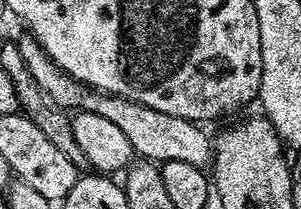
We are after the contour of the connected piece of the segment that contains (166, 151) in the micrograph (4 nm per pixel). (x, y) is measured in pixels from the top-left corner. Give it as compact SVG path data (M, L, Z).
M23 35L23 38L18 38L17 44L22 57L25 58L25 65L29 67L29 71L33 74L33 79L37 79L37 83L45 91L45 95L49 95L49 99L53 99L53 103L57 103L65 111L82 111L105 115L105 119L111 120L124 133L125 139L129 139L132 154L138 155L142 160L156 163L181 159L181 163L193 163L200 167L207 167L212 164L213 141L210 136L207 138L207 133L203 130L206 128L202 124L186 121L177 115L165 115L165 111L153 111L153 107L145 107L136 101L126 101L124 97L113 97L110 93L100 93L99 90L93 89L89 85L83 85L77 79L70 77L65 71L61 71L61 67L57 67L57 63L53 63L53 59L49 59L49 55L30 35Z

